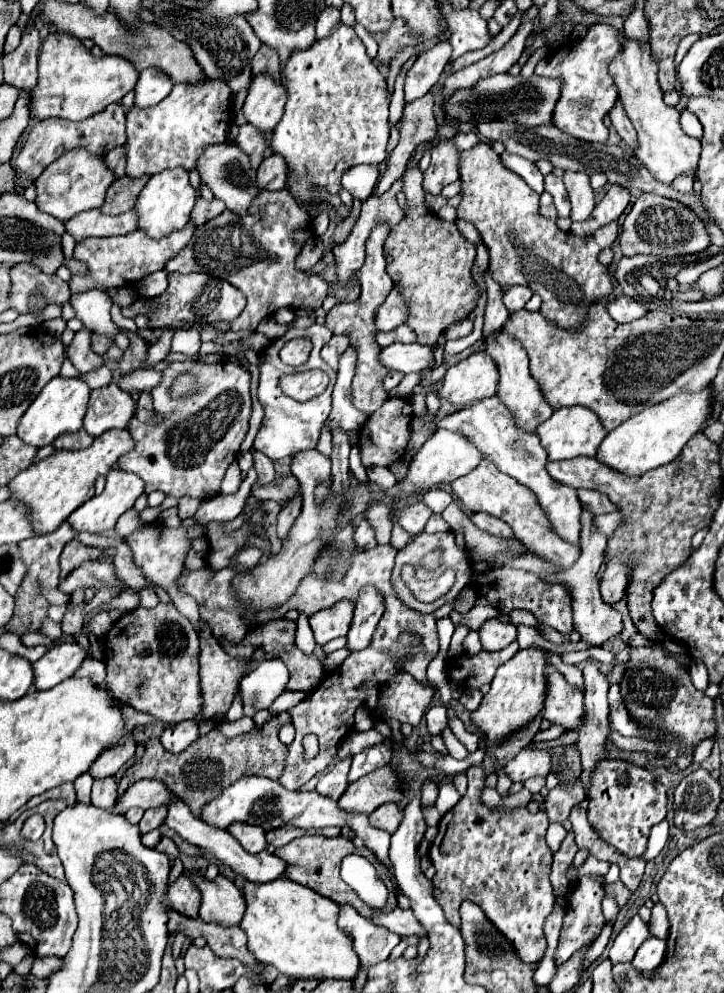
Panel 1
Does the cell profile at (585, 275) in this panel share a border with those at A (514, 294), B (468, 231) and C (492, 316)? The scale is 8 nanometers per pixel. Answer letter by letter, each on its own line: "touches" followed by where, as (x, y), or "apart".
A: touches (523, 285)
B: touches (473, 225)
C: touches (495, 280)

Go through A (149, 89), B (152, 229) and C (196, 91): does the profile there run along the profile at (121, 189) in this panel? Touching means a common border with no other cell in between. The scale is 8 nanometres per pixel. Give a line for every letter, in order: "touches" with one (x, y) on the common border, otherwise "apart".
A: apart
B: touches (140, 191)
C: touches (137, 176)

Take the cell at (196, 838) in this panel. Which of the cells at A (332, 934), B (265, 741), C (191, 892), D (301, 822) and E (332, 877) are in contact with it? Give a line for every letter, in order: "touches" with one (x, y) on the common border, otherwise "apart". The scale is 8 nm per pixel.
A: touches (264, 882)
B: touches (186, 804)
C: apart
D: touches (211, 824)
E: touches (282, 860)

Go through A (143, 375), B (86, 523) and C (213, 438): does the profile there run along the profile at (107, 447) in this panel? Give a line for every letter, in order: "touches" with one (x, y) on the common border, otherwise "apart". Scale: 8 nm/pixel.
A: apart
B: touches (79, 506)
C: touches (129, 450)

